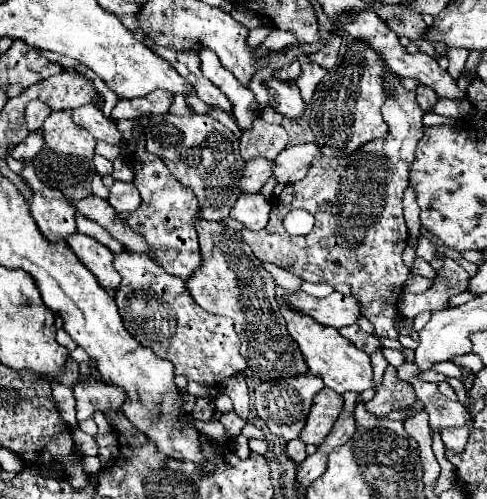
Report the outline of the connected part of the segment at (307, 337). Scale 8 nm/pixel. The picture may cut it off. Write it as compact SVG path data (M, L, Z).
M277 287L275 291L277 291L277 301L279 301L279 307L281 307L281 313L287 319L287 331L297 341L297 345L299 345L299 349L303 353L303 359L305 359L305 363L309 367L309 373L319 375L323 379L323 383L329 389L333 389L335 393L339 393L339 395L343 395L347 391L363 393L367 389L377 389L377 383L373 381L371 359L369 359L367 353L363 353L355 345L351 345L345 337L341 337L335 327L323 327L317 321L313 321L311 317L291 311L283 301L283 297L289 291L285 291L281 287Z

